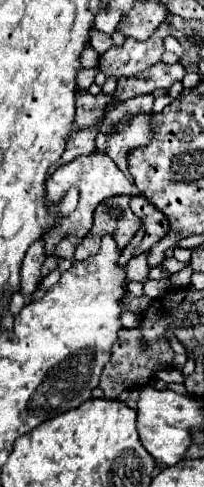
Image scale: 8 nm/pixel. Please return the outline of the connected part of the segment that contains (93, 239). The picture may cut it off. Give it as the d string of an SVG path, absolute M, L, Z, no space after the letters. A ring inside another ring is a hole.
M110 197L102 201L94 211L94 225L84 241L76 247L74 259L82 261L90 255L96 255L100 249L100 239L104 235L112 235L118 243L118 249L124 249L136 231L140 229L140 219L128 207L130 197Z

